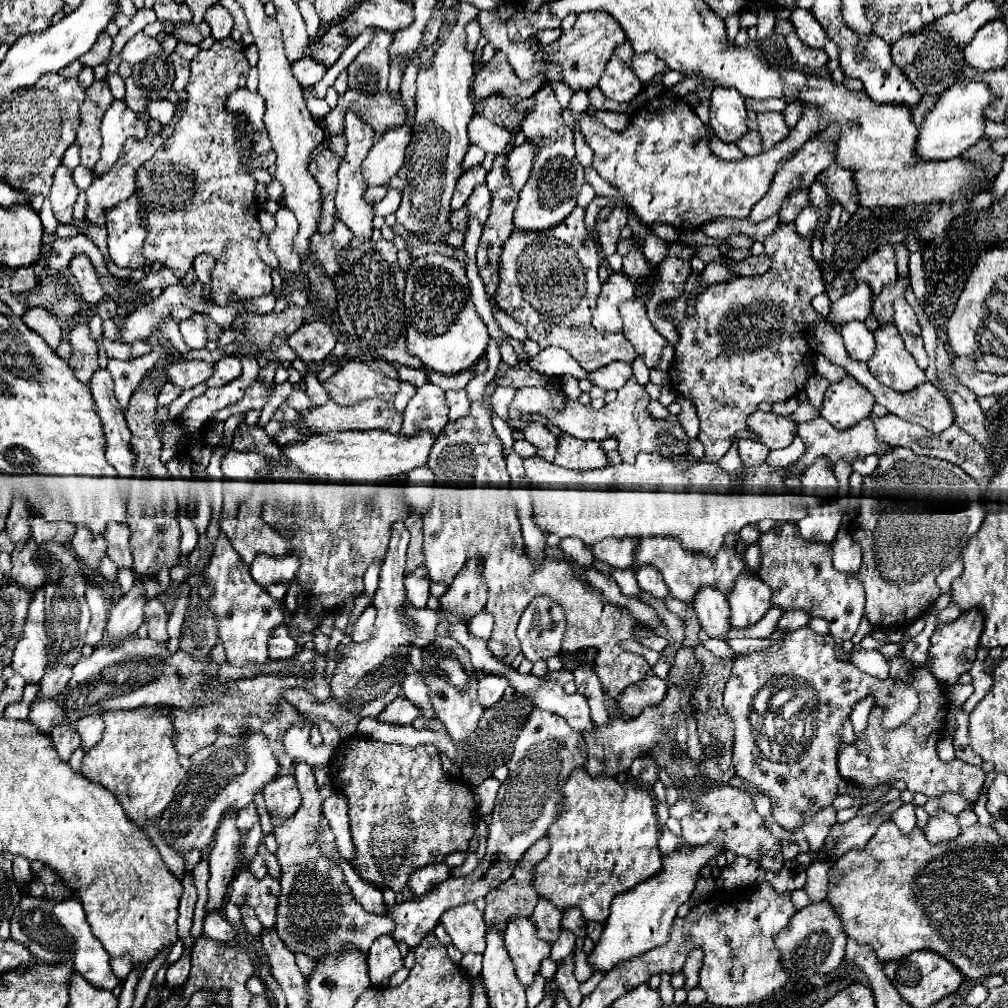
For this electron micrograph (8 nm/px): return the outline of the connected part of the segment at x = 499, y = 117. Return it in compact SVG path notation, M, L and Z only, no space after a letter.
M488 96L474 106L474 116L482 116L510 132L520 132L522 116L526 116L530 108L534 108L534 98L506 100L502 96Z

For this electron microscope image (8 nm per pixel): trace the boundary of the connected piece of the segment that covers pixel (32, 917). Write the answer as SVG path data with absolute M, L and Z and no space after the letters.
M24 896L12 916L12 940L24 944L40 962L48 964L62 964L62 960L70 960L74 972L80 972L88 984L94 988L114 990L120 980L114 978L108 962L108 952L102 948L94 934L90 932L90 924L86 922L84 908L80 900L66 898L66 900L42 900Z

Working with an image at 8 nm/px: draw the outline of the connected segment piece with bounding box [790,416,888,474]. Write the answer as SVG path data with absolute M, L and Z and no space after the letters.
M822 416L810 420L810 422L802 422L798 424L798 436L804 440L804 446L806 446L806 452L802 454L802 458L790 466L790 474L796 474L796 472L804 472L818 456L826 456L832 464L836 464L836 460L844 458L846 462L852 462L856 456L864 458L868 454L878 454L882 456L886 450L888 450L888 444L880 442L878 436L876 436L876 430L874 430L874 424L872 424L872 416L858 422L856 426L848 428L848 430L836 430L832 424L828 424Z

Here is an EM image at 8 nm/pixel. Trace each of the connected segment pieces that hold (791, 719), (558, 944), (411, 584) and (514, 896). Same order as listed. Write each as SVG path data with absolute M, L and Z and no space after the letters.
M800 628L800 630L794 630L794 632L788 632L782 640L782 646L772 646L764 652L756 652L756 654L748 654L748 656L738 656L734 660L734 668L732 668L732 676L726 684L726 690L724 690L724 708L728 712L728 716L732 718L734 722L734 768L736 768L736 776L746 780L748 784L754 784L758 790L766 792L770 796L770 802L772 802L772 816L776 818L776 822L786 828L786 830L796 830L800 828L812 814L820 812L822 808L830 806L832 800L838 796L838 782L840 782L840 774L838 774L838 748L842 746L842 724L844 720L850 716L852 708L856 702L864 700L868 696L868 692L874 692L876 696L876 706L884 708L888 718L890 718L890 728L896 728L900 724L904 724L916 710L918 710L918 694L908 688L906 684L902 684L900 680L876 680L874 676L868 676L864 672L860 672L854 664L846 662L846 660L840 660L836 654L834 654L834 638L830 634L826 636L820 636L816 634L812 628Z
M562 930L562 932L560 932L560 938L558 938L558 940L554 942L554 946L552 946L552 954L550 954L550 958L552 958L554 962L564 960L566 956L572 954L572 950L574 950L574 942L576 942L576 936L574 936L572 932L568 932L568 930Z
M416 568L404 580L406 598L416 608L426 608L426 600L430 596L430 578L426 576L426 568Z
M540 838L524 856L522 860L516 864L516 870L512 874L512 878L508 878L506 882L502 882L498 888L494 888L492 892L486 894L486 912L484 912L484 922L486 928L498 928L498 932L502 932L504 936L504 930L506 930L506 924L508 920L516 918L516 916L532 916L534 908L536 908L536 902L538 902L538 896L536 896L536 890L532 886L532 870L534 866L548 854L548 848L550 848L550 842L546 838Z

